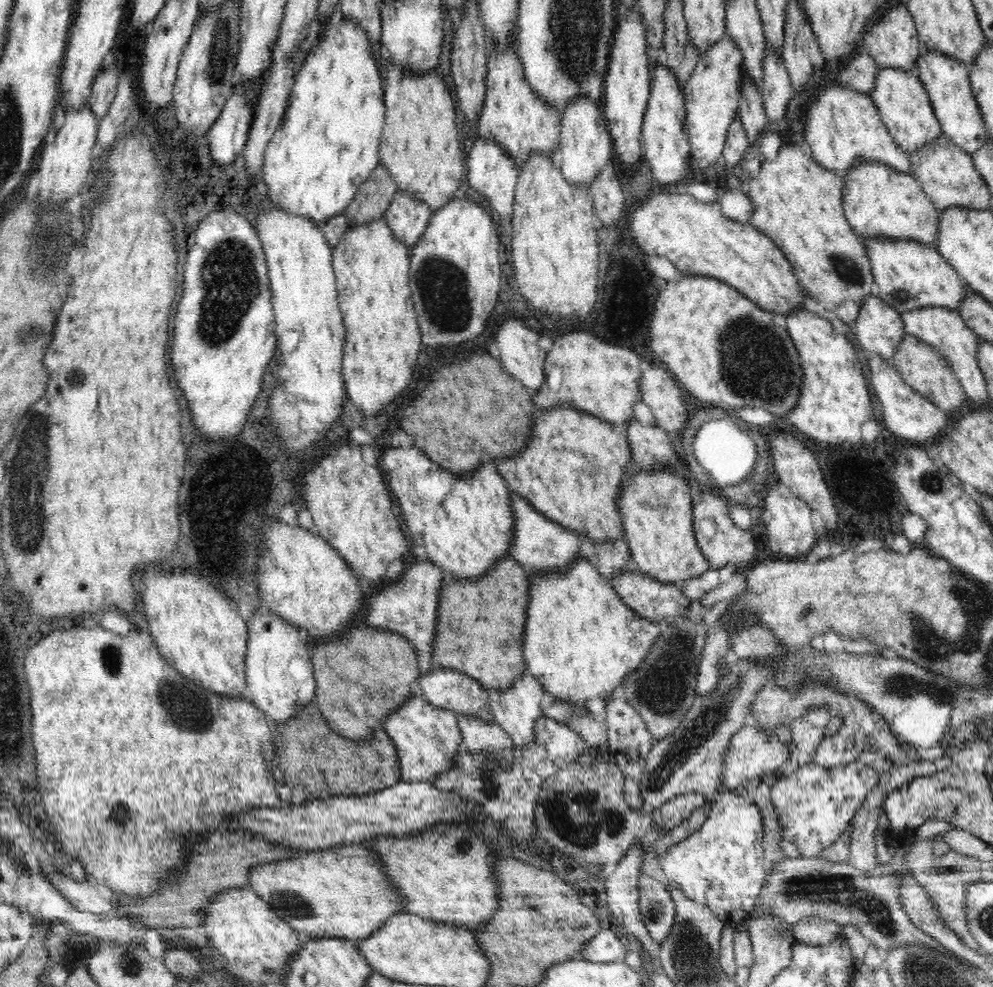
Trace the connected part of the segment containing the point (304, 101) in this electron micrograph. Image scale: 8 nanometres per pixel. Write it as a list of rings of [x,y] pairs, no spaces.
[[[339,15],[319,32],[318,49],[306,56],[293,78],[284,118],[267,144],[262,170],[268,197],[284,211],[306,217],[317,227],[327,218],[344,214],[358,187],[380,163],[379,148],[386,112],[380,67],[364,27]]]

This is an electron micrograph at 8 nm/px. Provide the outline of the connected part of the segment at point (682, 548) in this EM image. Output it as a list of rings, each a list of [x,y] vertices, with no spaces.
[[[652,469],[624,477],[617,496],[617,507],[624,521],[624,536],[634,567],[662,583],[678,587],[683,580],[709,570],[709,562],[697,545],[689,493],[690,480],[676,471]]]

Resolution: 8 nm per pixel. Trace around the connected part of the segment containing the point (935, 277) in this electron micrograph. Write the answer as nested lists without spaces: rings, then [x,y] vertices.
[[[892,238],[861,240],[872,262],[872,274],[876,282],[874,294],[899,313],[925,306],[957,310],[970,294],[971,290],[934,246]]]

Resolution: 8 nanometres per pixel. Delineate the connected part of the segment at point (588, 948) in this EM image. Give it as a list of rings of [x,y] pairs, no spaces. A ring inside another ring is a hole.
[[[602,928],[581,948],[581,954],[587,961],[592,962],[616,962],[622,961],[625,952],[628,951],[623,936],[614,933],[610,928]]]

